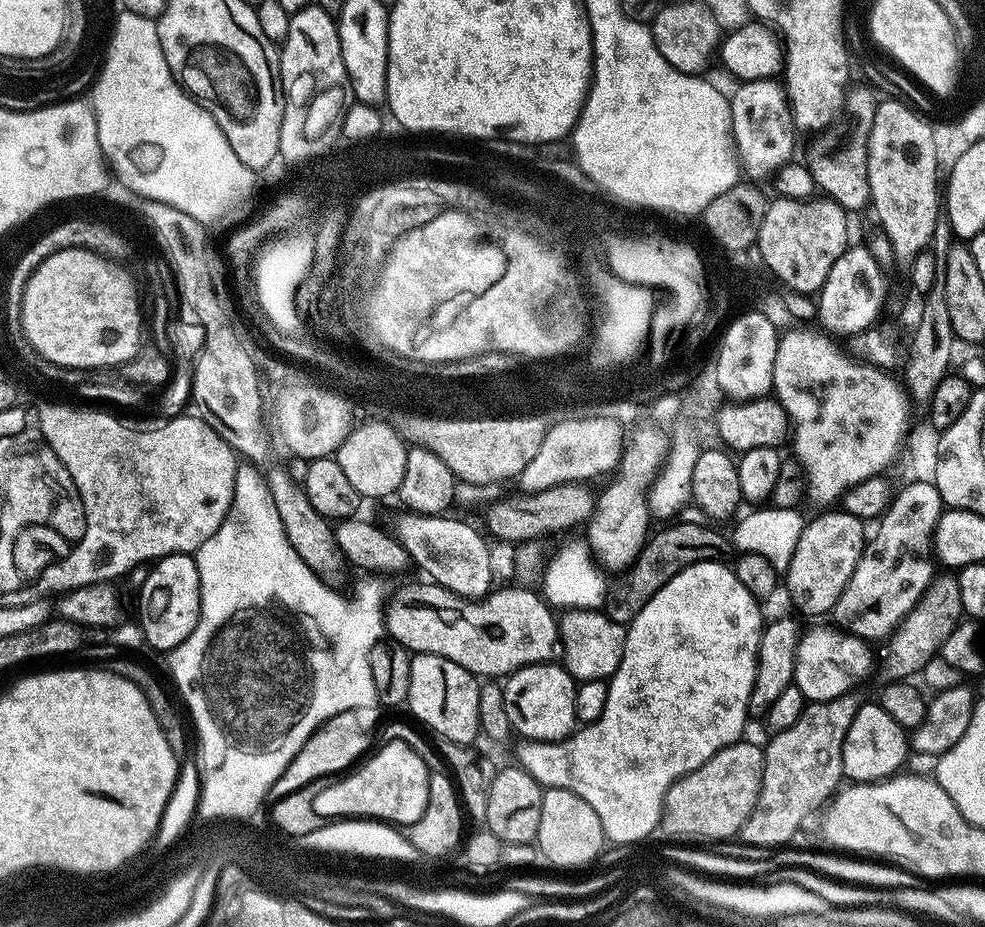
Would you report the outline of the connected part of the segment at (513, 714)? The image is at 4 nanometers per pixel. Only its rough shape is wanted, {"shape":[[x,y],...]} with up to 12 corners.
{"shape":[[556,662],[503,681],[513,733],[565,740],[577,681]]}

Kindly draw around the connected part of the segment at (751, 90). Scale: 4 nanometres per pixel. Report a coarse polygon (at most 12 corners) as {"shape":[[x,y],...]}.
{"shape":[[776,78],[746,80],[728,105],[749,181],[793,159],[794,125]]}

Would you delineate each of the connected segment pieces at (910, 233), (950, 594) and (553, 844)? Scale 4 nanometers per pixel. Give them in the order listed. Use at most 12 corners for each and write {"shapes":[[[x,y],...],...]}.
{"shapes":[[[900,98],[877,103],[871,211],[897,257],[942,214],[937,129]],[[939,575],[889,637],[887,679],[912,678],[963,617]],[[544,788],[535,838],[556,868],[584,868],[606,845],[578,794]]]}

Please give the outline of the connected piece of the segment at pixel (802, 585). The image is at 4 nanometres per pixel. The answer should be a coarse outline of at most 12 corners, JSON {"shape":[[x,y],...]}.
{"shape":[[843,510],[808,520],[786,571],[808,616],[842,598],[866,543]]}

